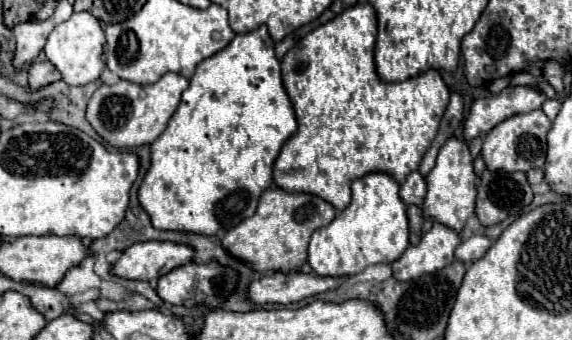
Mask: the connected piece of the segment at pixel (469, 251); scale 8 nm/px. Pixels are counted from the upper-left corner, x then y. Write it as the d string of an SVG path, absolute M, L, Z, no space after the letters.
M471 236L471 238L463 240L461 246L457 246L455 260L463 262L465 266L471 266L473 262L477 262L487 252L489 246L491 246L489 238L485 238L485 236Z

